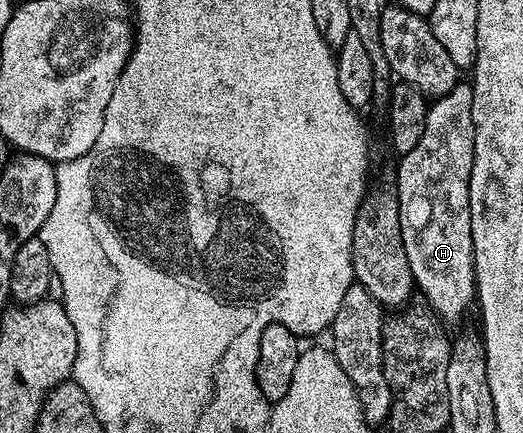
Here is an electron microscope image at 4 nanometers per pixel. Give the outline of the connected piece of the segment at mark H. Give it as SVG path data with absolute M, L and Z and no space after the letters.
M461 81L457 83L450 93L433 98L431 100L428 112L426 113L426 125L422 137L418 137L418 145L410 149L410 153L399 156L400 168L396 171L396 184L394 190L396 198L400 202L400 228L402 229L402 241L406 249L406 261L412 274L412 282L415 290L424 294L423 302L434 312L441 324L456 323L468 311L468 306L473 306L476 299L476 270L474 269L474 257L472 256L472 234L470 233L470 173L474 165L474 129L472 124L472 85L471 82Z

